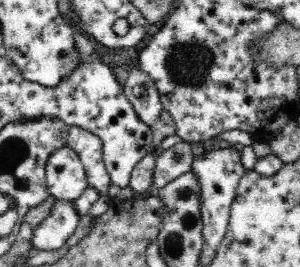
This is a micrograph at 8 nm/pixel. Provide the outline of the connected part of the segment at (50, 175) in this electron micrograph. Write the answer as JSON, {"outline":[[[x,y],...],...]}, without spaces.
{"outline":[[[68,144],[48,156],[44,170],[47,192],[58,201],[76,200],[89,188],[82,160]]]}

